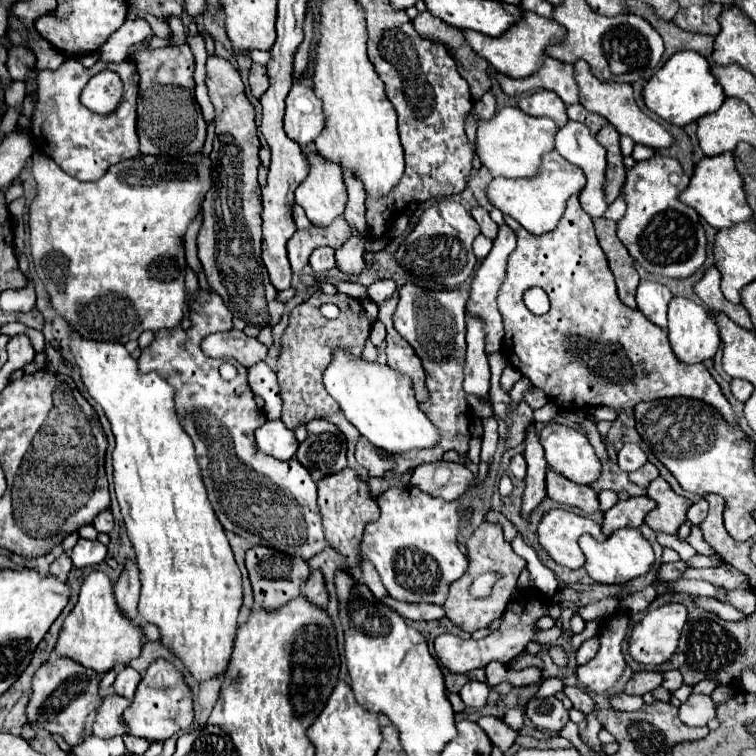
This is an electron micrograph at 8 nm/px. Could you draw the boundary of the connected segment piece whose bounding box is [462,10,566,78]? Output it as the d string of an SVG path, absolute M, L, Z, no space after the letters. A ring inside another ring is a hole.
M522 10L522 14L526 14L526 18L522 18L522 22L518 22L518 26L510 26L510 30L506 30L506 34L502 34L502 38L486 38L486 34L474 34L472 30L462 30L464 38L472 46L472 50L476 54L480 54L484 60L488 60L496 68L496 72L506 74L510 78L530 76L542 64L544 48L548 44L556 44L566 38L566 28L562 28L552 18L542 18L528 10Z

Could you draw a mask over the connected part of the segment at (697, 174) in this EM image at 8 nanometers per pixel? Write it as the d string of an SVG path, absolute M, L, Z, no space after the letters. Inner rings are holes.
M732 152L720 154L720 156L704 156L696 166L694 174L690 178L688 188L680 194L680 200L688 206L692 206L710 226L714 228L732 228L738 222L750 220L752 210L746 202L746 192L742 188L742 178L738 176L734 168L734 156Z

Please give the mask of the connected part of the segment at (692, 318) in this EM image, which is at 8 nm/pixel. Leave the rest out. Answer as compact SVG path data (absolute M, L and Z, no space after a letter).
M672 298L670 308L668 308L668 340L672 354L684 362L684 364L698 364L704 360L714 358L718 346L720 346L720 336L718 336L718 326L710 318L710 314L698 306L696 302L688 298Z

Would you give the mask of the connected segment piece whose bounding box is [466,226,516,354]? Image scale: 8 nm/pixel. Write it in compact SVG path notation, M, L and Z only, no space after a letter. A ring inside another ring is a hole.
M500 226L500 232L498 232L498 238L494 240L494 246L490 250L490 254L482 260L474 280L472 280L472 288L470 288L470 298L466 302L466 314L474 314L476 318L482 318L484 324L486 324L486 354L492 354L492 352L498 352L500 346L502 346L502 338L504 338L504 326L502 326L502 316L500 316L500 310L498 310L498 304L496 304L496 294L504 282L504 276L506 276L506 262L508 262L508 256L514 252L516 248L516 236L514 232L508 228L508 226Z

